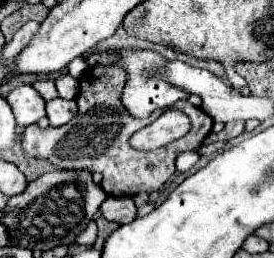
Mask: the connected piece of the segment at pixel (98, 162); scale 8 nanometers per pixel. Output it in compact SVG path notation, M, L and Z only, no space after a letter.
M94 66L84 70L82 78L80 78L80 92L78 92L78 116L72 118L72 122L52 128L52 132L36 132L36 124L26 126L20 138L24 156L32 156L38 160L48 160L54 166L62 168L62 170L90 170L90 172L100 172L102 178L102 190L108 196L136 196L140 192L154 192L158 190L174 172L174 162L176 156L182 152L190 152L190 150L198 150L202 140L210 134L212 130L212 118L202 112L200 108L192 106L188 100L178 102L176 108L182 110L190 120L192 120L192 130L182 136L180 140L174 140L170 144L166 144L160 150L150 150L150 152L142 152L142 150L134 150L130 148L128 140L130 136L152 124L152 120L156 120L162 110L156 110L150 118L132 118L122 102L120 102L120 94L124 90L126 84L126 72L118 70L118 68L106 68L106 66Z

